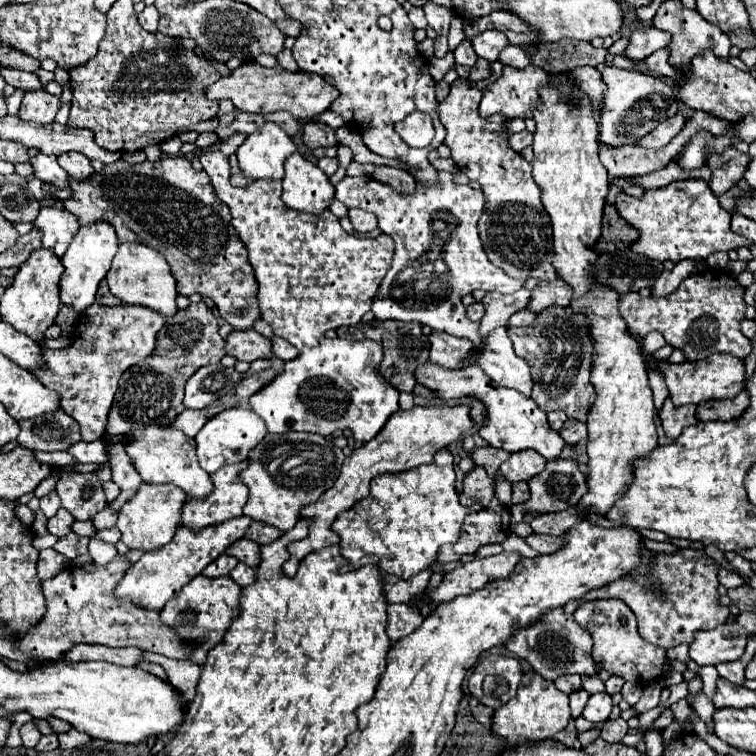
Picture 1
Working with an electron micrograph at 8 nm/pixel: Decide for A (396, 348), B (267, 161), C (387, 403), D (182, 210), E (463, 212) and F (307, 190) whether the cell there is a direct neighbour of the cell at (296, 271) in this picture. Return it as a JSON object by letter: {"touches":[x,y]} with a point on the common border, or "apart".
{"A":{"touches":[348,325]},"B":{"touches":[266,178]},"C":{"touches":[315,344]},"D":{"touches":[238,236]},"E":{"touches":[388,269]},"F":{"touches":[296,209]}}

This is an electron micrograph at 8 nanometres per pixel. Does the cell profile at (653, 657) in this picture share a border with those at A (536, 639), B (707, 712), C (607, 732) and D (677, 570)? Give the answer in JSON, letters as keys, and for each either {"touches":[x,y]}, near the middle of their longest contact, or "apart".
{"A":{"touches":[591,639]},"B":"apart","C":"apart","D":{"touches":[634,616]}}

